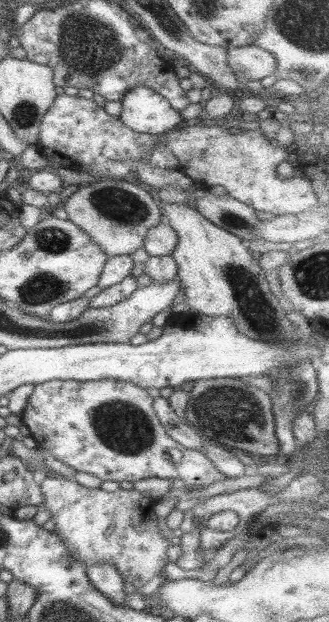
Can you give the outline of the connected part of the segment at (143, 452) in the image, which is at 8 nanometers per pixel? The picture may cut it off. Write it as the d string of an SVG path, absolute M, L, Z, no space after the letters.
M112 378L98 381L52 380L33 385L32 393L19 417L37 448L75 471L90 473L102 482L134 483L148 478L180 480L184 490L188 491L192 487L206 487L222 479L221 473L215 470L202 452L178 445L167 434L152 409L152 402L153 399L144 389L127 381Z

